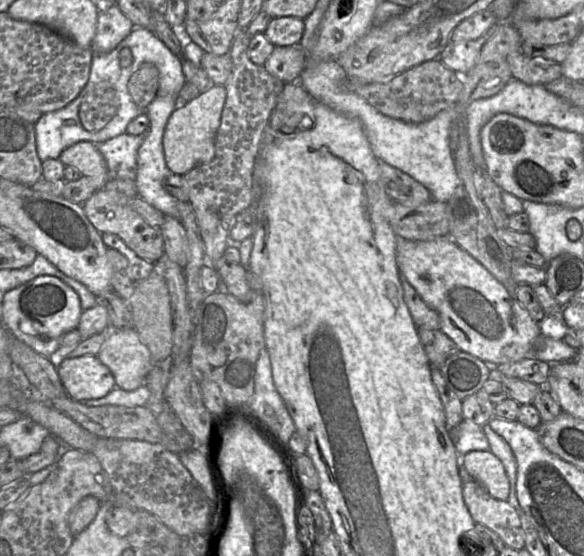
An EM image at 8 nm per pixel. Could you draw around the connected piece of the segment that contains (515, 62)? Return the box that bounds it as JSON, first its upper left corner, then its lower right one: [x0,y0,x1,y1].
[508,50,563,85]

